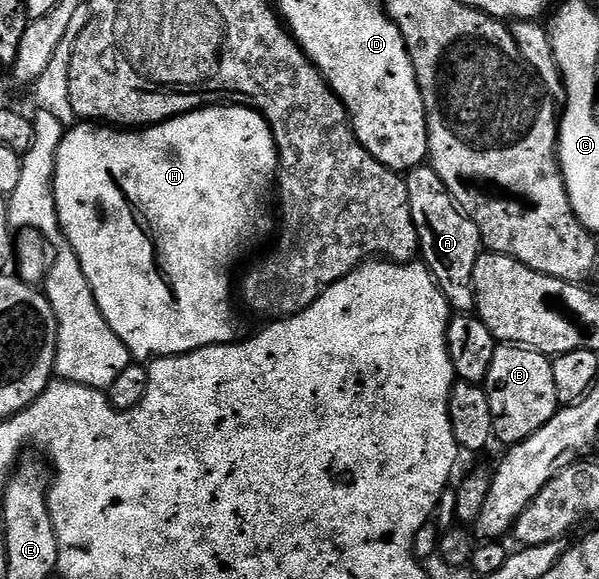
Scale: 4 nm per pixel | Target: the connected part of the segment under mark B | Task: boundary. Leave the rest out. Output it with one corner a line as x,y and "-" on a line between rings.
499,343
496,354
492,354
492,366
488,370
484,387
488,394
488,406
492,406
494,440
502,443
502,446
518,444
522,440
527,440
532,434
536,434
536,430
540,430
540,426
548,423
558,413
560,407
556,394
556,381
552,378
551,357
517,344

